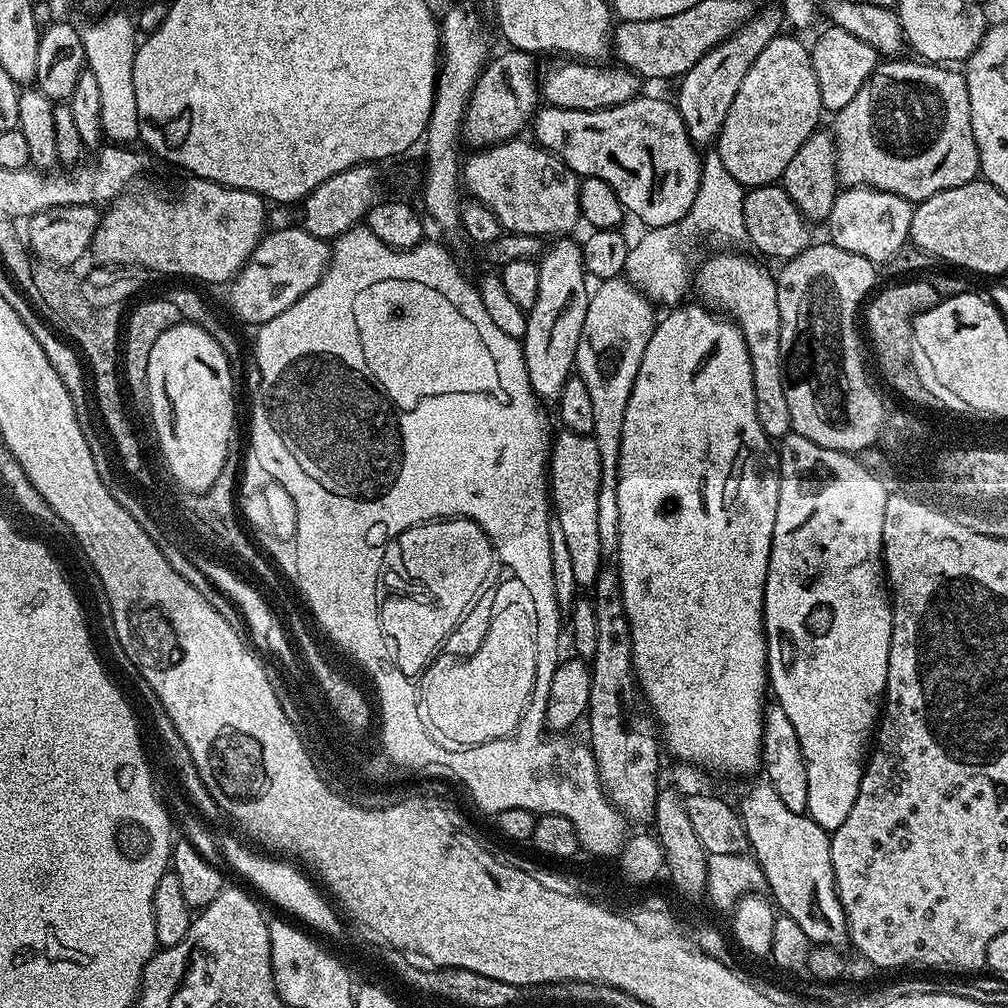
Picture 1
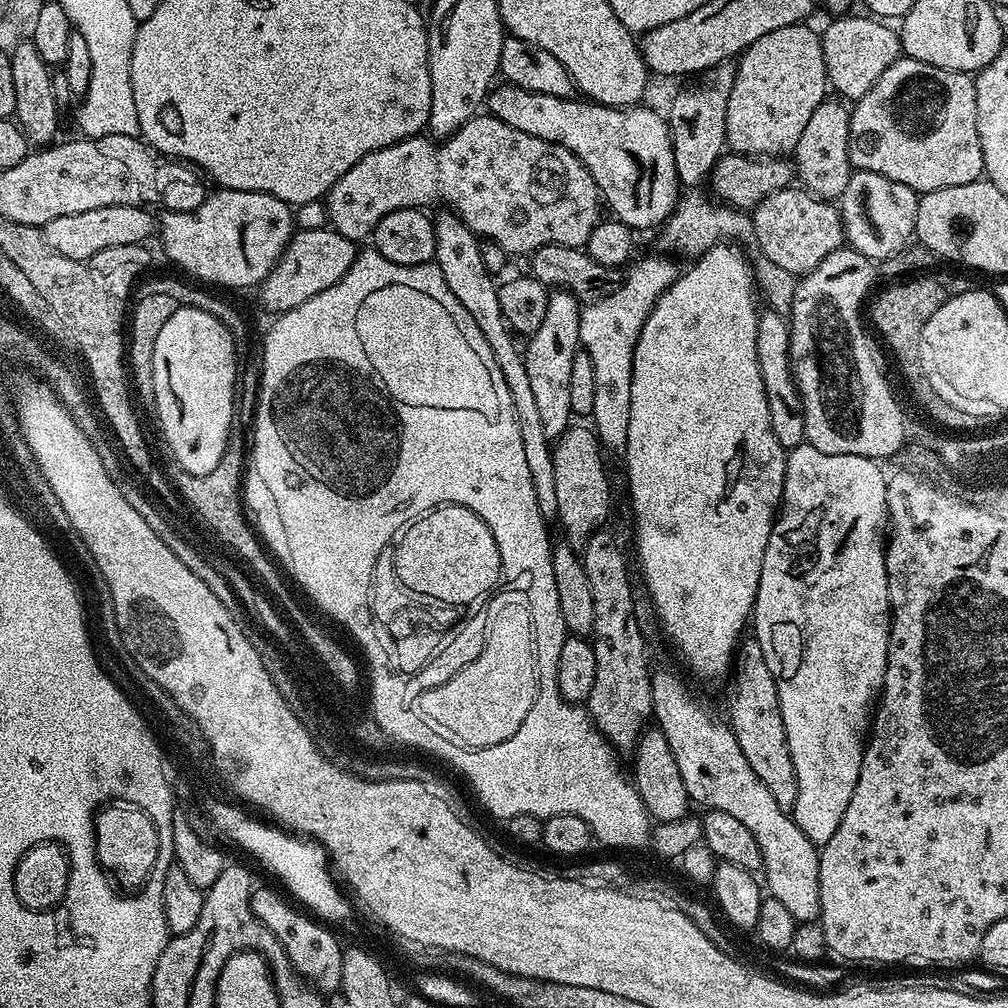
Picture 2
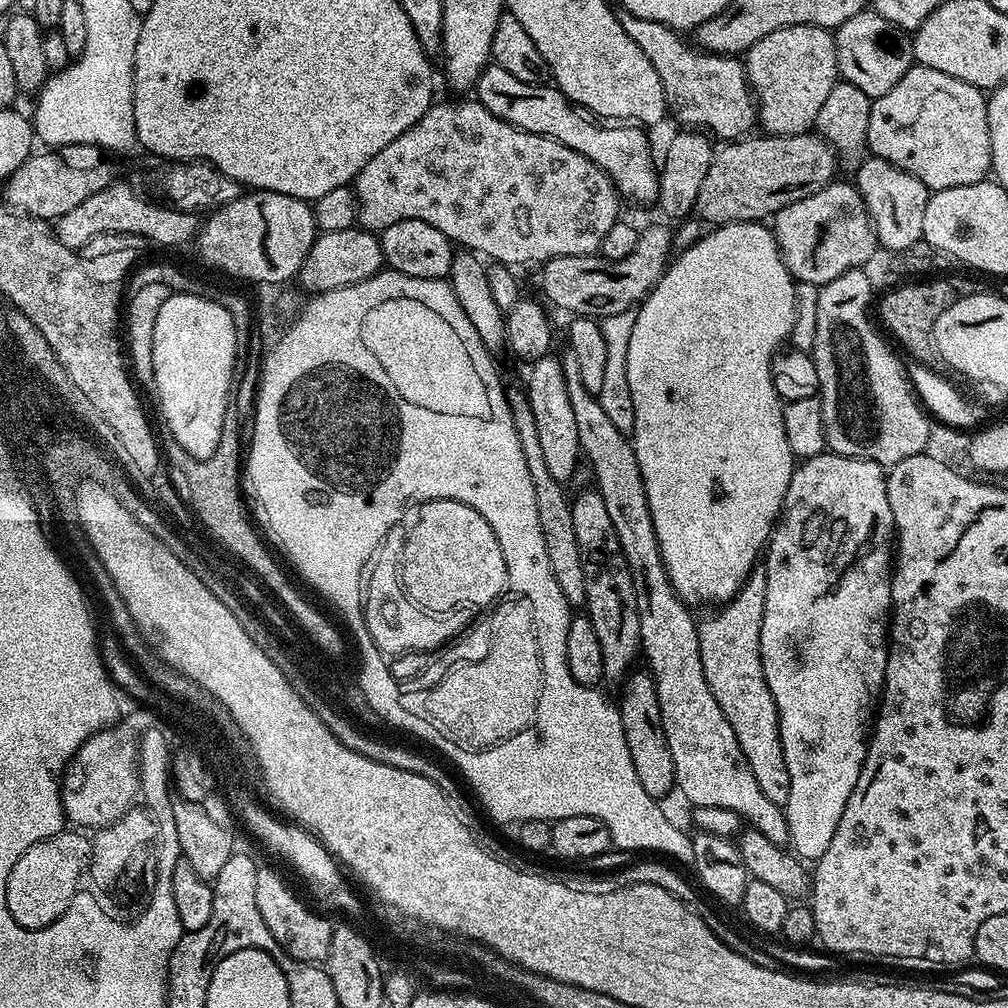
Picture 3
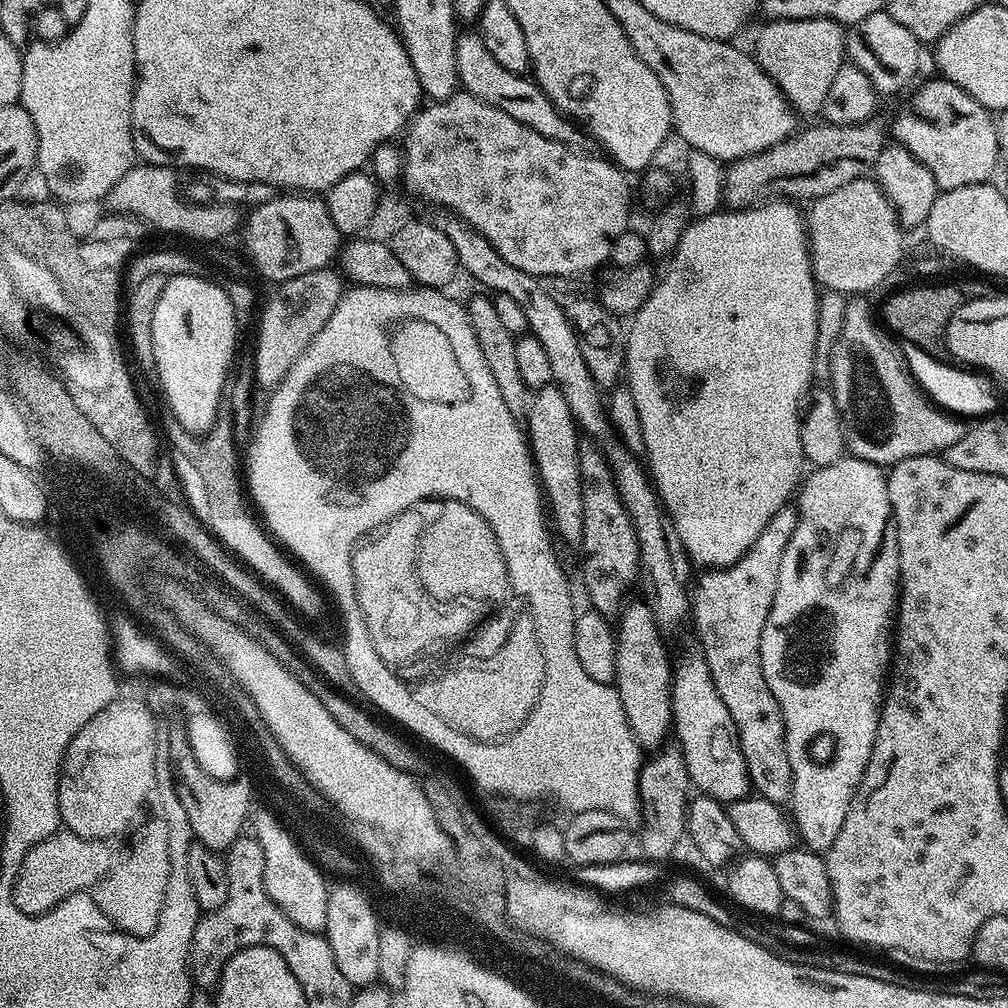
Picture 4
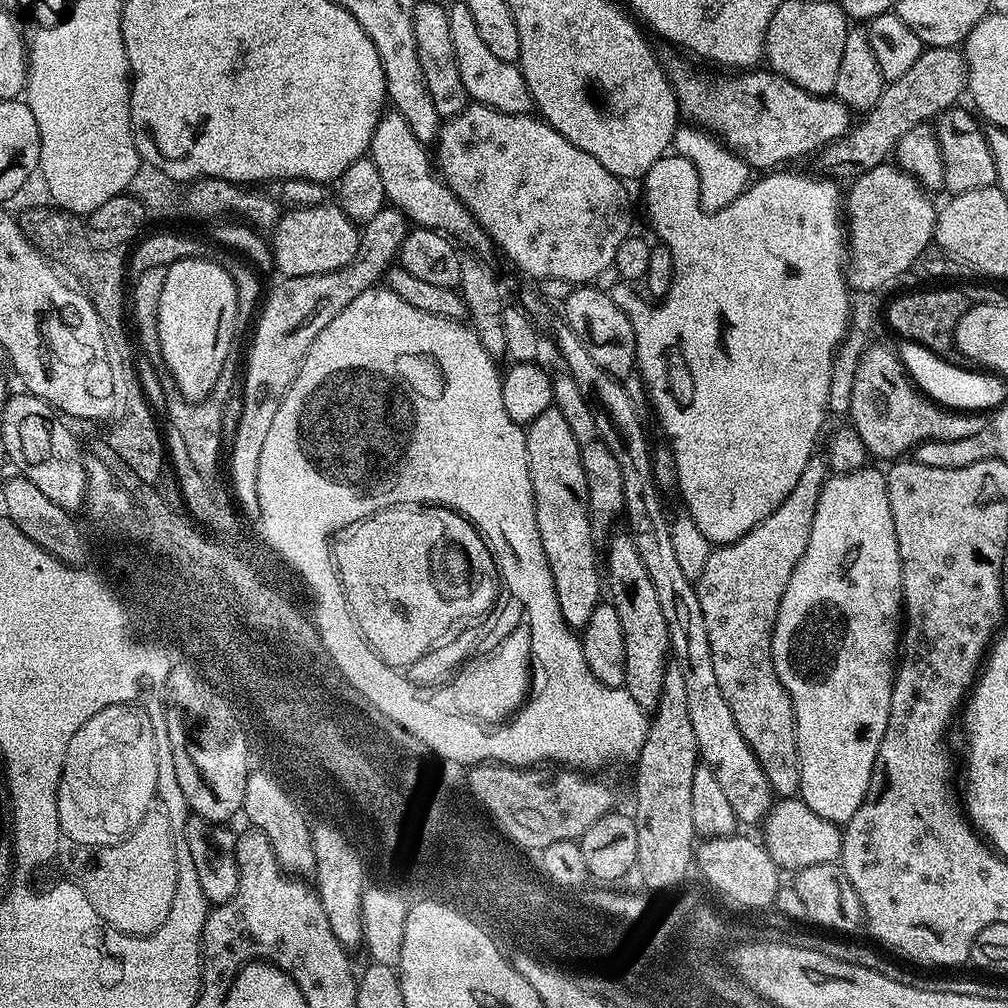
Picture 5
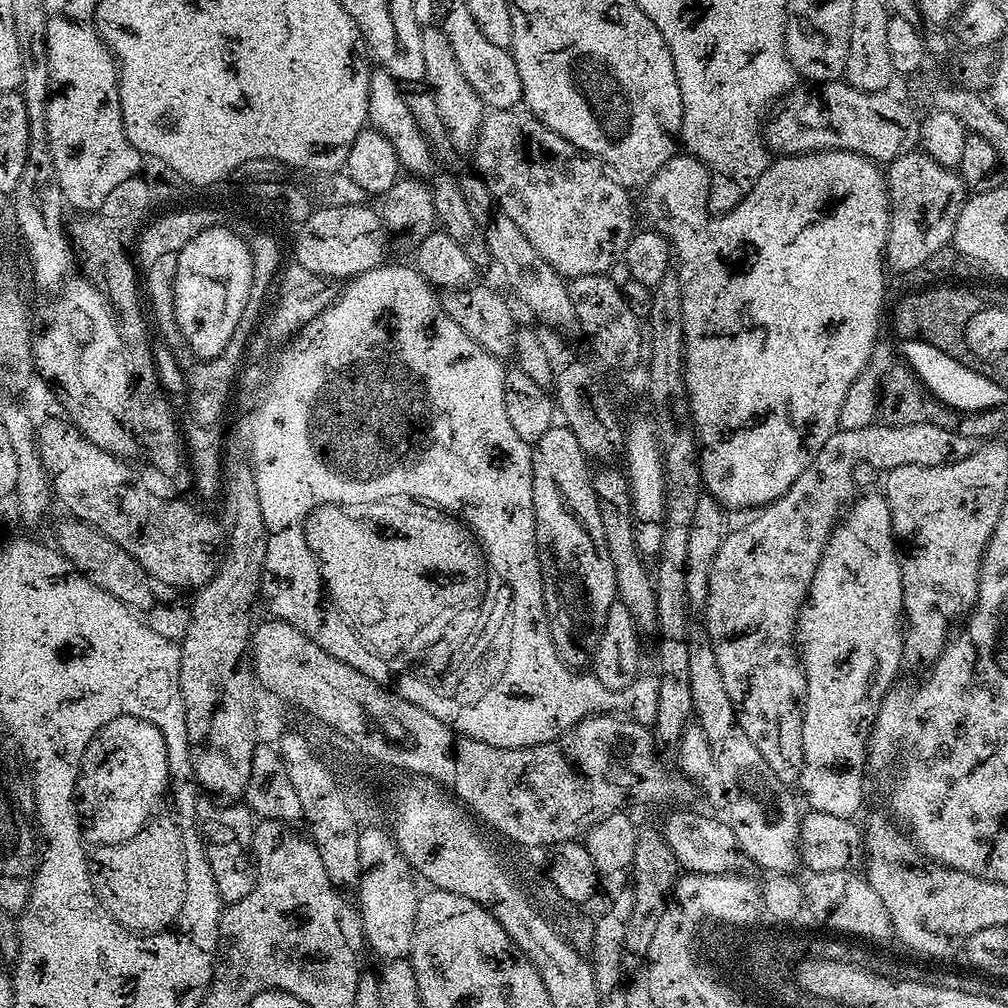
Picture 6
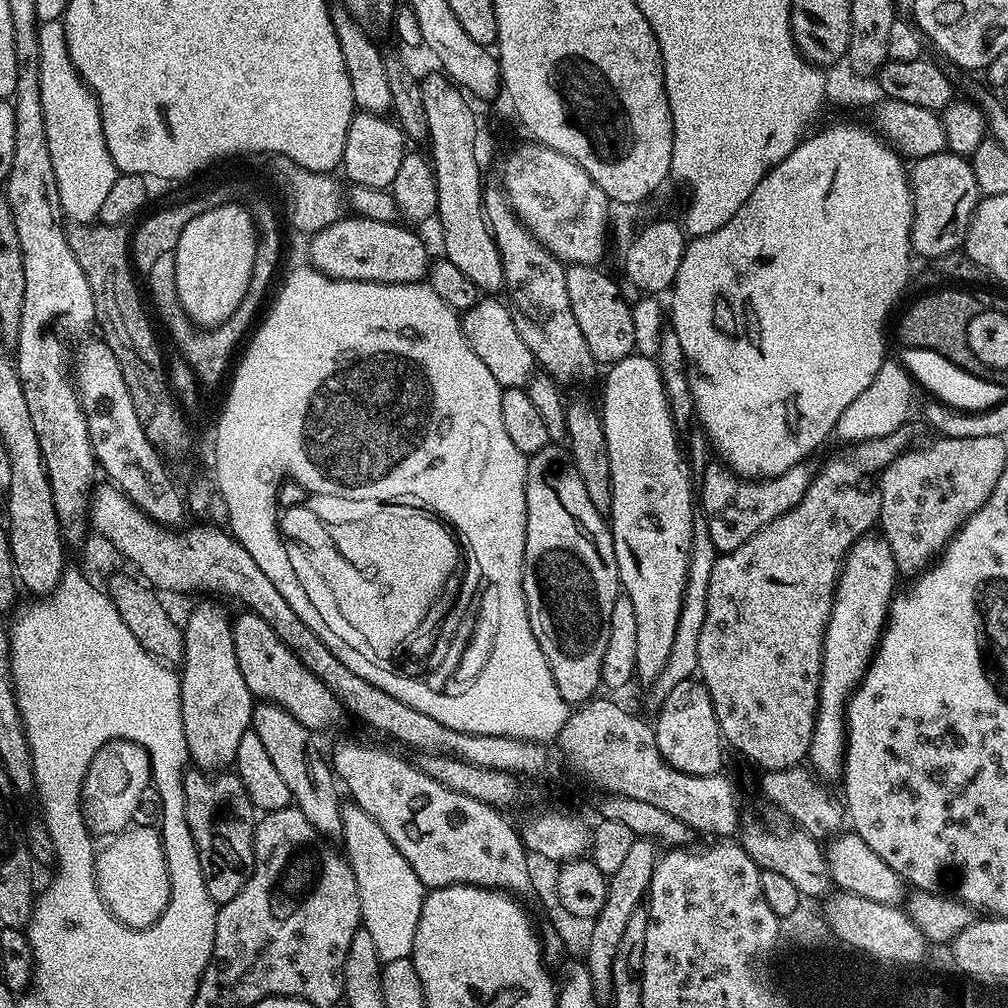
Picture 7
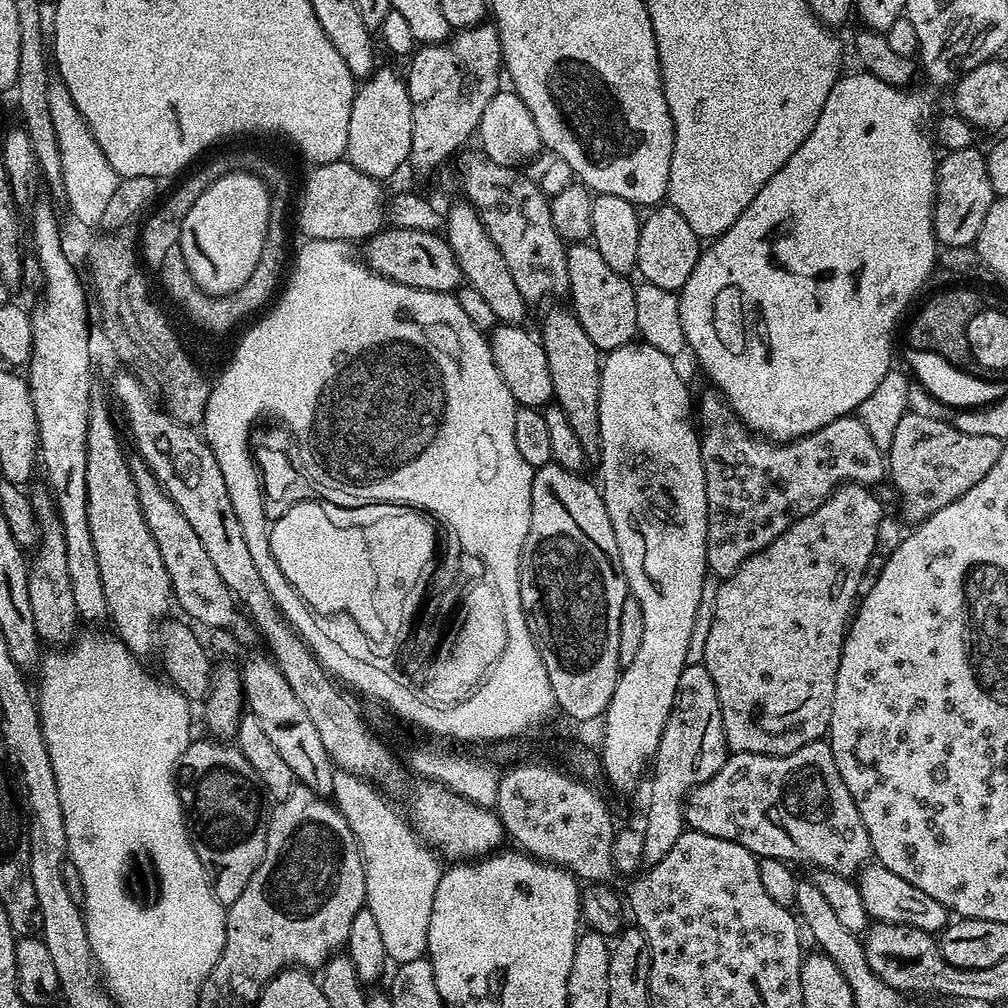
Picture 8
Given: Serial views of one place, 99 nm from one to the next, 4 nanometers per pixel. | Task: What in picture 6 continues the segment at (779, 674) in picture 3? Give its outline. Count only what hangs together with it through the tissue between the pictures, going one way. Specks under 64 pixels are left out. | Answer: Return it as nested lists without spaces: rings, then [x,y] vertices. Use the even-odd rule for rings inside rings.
[[[868,490],[863,494],[857,495],[855,499],[851,501],[850,507],[841,515],[837,525],[832,529],[832,533],[828,535],[828,541],[824,547],[824,553],[822,558],[818,562],[818,570],[814,570],[814,578],[810,582],[810,590],[808,591],[808,599],[804,601],[804,605],[800,608],[800,616],[796,619],[796,651],[800,658],[800,665],[804,667],[804,673],[806,674],[806,694],[807,700],[804,701],[804,717],[802,718],[802,754],[804,755],[804,765],[802,766],[802,774],[798,781],[799,787],[804,787],[804,796],[808,799],[808,808],[813,812],[821,812],[822,814],[838,814],[838,818],[852,818],[857,814],[856,811],[860,808],[860,803],[864,800],[864,776],[866,780],[866,761],[868,758],[868,738],[870,735],[869,729],[872,727],[872,723],[876,720],[878,710],[882,706],[882,702],[886,698],[886,694],[892,688],[893,684],[897,683],[898,677],[896,676],[902,669],[904,664],[904,634],[905,629],[902,627],[902,621],[904,620],[904,595],[902,594],[902,574],[900,573],[900,552],[898,551],[898,541],[896,535],[892,532],[892,523],[890,522],[890,506],[886,502],[886,498],[879,491]]]

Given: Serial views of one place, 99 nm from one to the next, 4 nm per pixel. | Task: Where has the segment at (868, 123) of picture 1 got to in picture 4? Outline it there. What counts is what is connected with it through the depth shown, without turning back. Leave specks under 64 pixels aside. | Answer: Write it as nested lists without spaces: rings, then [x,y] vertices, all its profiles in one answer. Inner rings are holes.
[[[943,78],[928,80],[912,96],[912,105],[890,124],[890,136],[934,174],[937,189],[986,184],[1000,159],[1000,133],[993,113],[966,90]]]

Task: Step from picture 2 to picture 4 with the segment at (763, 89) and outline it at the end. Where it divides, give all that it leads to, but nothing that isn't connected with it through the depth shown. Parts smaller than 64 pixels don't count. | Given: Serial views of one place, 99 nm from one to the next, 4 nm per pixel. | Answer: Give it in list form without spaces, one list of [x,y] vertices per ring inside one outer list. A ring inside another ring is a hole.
[[[830,18],[801,20],[769,19],[768,25],[756,36],[754,55],[762,70],[784,92],[784,97],[797,113],[819,113],[838,70],[846,63],[846,28]]]

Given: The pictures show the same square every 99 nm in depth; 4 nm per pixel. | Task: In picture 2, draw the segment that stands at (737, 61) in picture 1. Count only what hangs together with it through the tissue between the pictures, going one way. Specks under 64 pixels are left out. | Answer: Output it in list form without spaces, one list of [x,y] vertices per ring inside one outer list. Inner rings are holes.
[[[731,63],[719,64],[699,73],[693,88],[684,88],[672,100],[666,111],[668,133],[672,135],[674,166],[685,189],[692,190],[712,175],[712,167],[725,155],[726,106],[730,90],[736,77],[735,67]]]

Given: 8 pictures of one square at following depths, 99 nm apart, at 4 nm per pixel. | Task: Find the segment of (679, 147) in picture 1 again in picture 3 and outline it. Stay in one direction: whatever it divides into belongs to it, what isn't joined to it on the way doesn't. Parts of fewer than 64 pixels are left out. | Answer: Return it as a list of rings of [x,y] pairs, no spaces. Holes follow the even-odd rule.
[[[489,63],[482,70],[476,80],[474,96],[478,103],[490,110],[490,114],[510,122],[515,128],[562,142],[562,146],[570,146],[570,150],[594,162],[594,166],[601,168],[612,179],[613,186],[625,201],[649,205],[655,201],[660,186],[658,164],[652,161],[652,148],[648,145],[648,136],[644,133],[647,131],[643,127],[609,126],[597,122],[573,107],[559,88],[551,83],[518,82],[514,74],[494,63]]]

